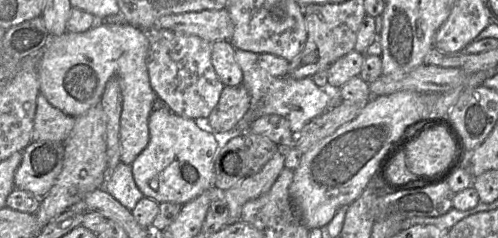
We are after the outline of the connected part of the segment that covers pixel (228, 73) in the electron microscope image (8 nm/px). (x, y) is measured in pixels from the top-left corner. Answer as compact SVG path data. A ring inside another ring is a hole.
M217 40L212 43L211 62L224 86L238 86L243 81L243 72L235 60L234 52L230 41Z

